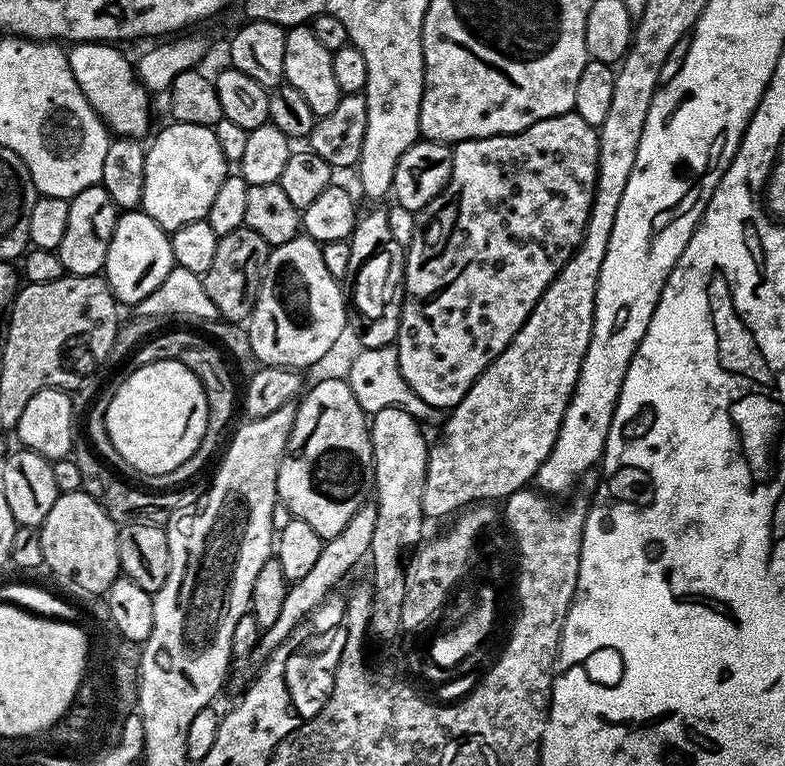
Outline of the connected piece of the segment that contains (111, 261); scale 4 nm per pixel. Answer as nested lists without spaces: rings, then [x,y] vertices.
[[[142,210],[121,211],[116,218],[114,238],[110,238],[110,250],[106,250],[102,273],[117,301],[128,306],[142,302],[142,298],[151,294],[162,283],[162,278],[170,274],[172,267],[174,261],[169,233]]]

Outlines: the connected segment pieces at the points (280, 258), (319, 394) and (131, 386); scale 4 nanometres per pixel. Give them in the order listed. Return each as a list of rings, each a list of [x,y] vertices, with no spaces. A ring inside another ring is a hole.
[[[306,235],[295,236],[290,242],[275,245],[266,258],[256,305],[246,321],[250,346],[261,365],[305,370],[339,342],[340,335],[348,328],[349,311],[341,281],[332,277],[330,270],[326,270],[326,262],[322,262],[320,245]]]
[[[347,379],[320,380],[307,392],[308,389],[303,393],[296,410],[294,430],[278,470],[276,494],[279,503],[285,504],[295,519],[306,522],[306,526],[311,526],[325,541],[339,534],[342,526],[350,522],[354,510],[358,510],[358,506],[369,499],[370,485],[374,480],[372,443],[368,437],[370,424],[366,413],[358,406],[358,398],[354,398]]]
[[[180,359],[156,361],[152,365],[142,366],[124,376],[125,380],[116,388],[116,393],[108,396],[109,409],[106,410],[106,430],[114,450],[147,478],[158,474],[170,474],[170,470],[178,470],[194,450],[202,442],[206,434],[206,394],[202,390],[202,382],[185,366]]]

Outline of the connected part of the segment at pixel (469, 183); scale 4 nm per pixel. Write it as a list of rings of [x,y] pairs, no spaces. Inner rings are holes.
[[[575,110],[534,122],[526,130],[514,132],[510,136],[491,136],[485,140],[461,140],[452,148],[452,178],[450,181],[450,193],[452,192],[452,233],[447,233],[439,250],[431,253],[429,260],[420,261],[420,252],[417,246],[425,245],[423,235],[418,234],[413,240],[412,247],[406,252],[406,267],[404,270],[404,309],[400,312],[402,326],[396,335],[394,345],[398,354],[398,366],[402,370],[402,378],[426,402],[430,407],[437,410],[451,410],[470,390],[470,386],[490,366],[493,360],[506,350],[506,346],[518,334],[520,327],[526,322],[531,314],[532,307],[542,298],[546,286],[554,282],[558,270],[574,254],[574,250],[582,242],[586,222],[590,218],[592,199],[596,193],[596,171],[599,168],[599,138],[597,129],[590,126],[576,113]]]

